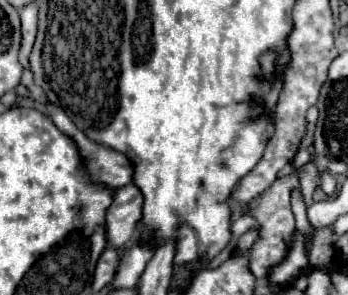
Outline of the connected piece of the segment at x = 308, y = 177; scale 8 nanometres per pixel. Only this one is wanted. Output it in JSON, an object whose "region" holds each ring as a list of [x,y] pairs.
{"region":[[[311,161],[303,163],[301,167],[295,167],[295,171],[298,171],[300,174],[301,182],[301,193],[303,195],[304,201],[307,201],[307,205],[313,201],[313,193],[316,190],[317,185],[319,185],[319,179],[317,179],[317,173],[311,165]]]}

